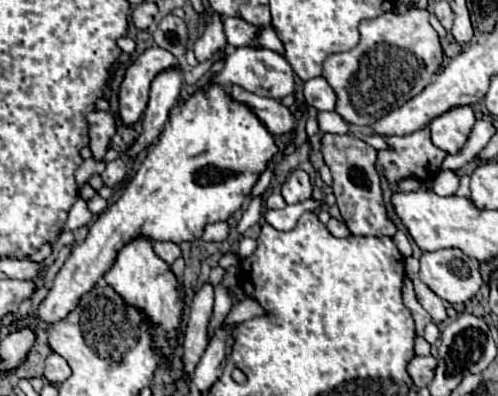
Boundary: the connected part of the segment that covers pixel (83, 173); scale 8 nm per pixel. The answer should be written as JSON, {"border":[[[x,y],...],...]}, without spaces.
{"border":[[[89,158],[83,161],[75,172],[75,180],[78,186],[78,192],[80,193],[81,187],[86,183],[89,177],[97,172],[101,174],[106,167],[104,159],[96,162],[93,158]]]}

